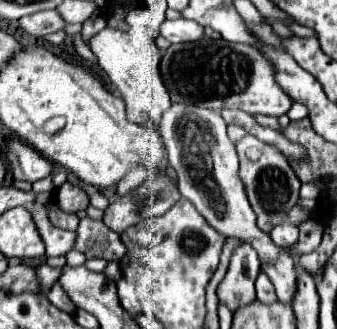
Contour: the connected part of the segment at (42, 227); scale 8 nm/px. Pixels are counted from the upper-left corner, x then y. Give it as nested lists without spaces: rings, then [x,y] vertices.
[[[38,193],[36,201],[32,205],[32,219],[38,227],[38,231],[42,233],[42,241],[46,245],[46,255],[54,257],[54,255],[66,255],[76,241],[76,233],[72,231],[64,231],[58,229],[50,223],[48,219],[48,205],[52,203],[52,193]]]

